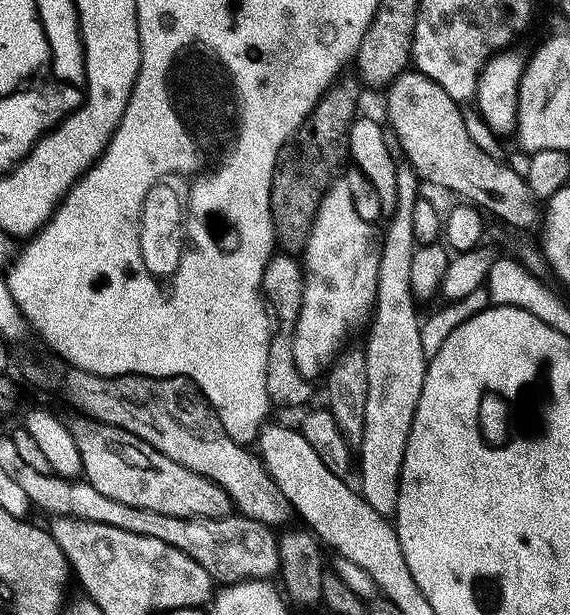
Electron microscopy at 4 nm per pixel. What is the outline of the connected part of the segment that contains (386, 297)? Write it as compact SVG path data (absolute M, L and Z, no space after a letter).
M403 156L397 159L396 172L396 204L395 210L388 218L388 226L382 232L380 260L378 270L378 286L376 302L368 324L368 344L365 343L366 373L368 375L368 395L365 408L363 436L358 443L358 468L360 464L360 493L379 513L390 516L396 511L402 462L405 460L406 443L409 441L410 427L413 425L414 412L417 410L418 398L421 397L425 384L425 370L428 357L422 347L421 319L418 318L416 297L410 286L410 269L413 254L417 247L413 238L414 206L420 199L419 188L422 188L419 176Z

